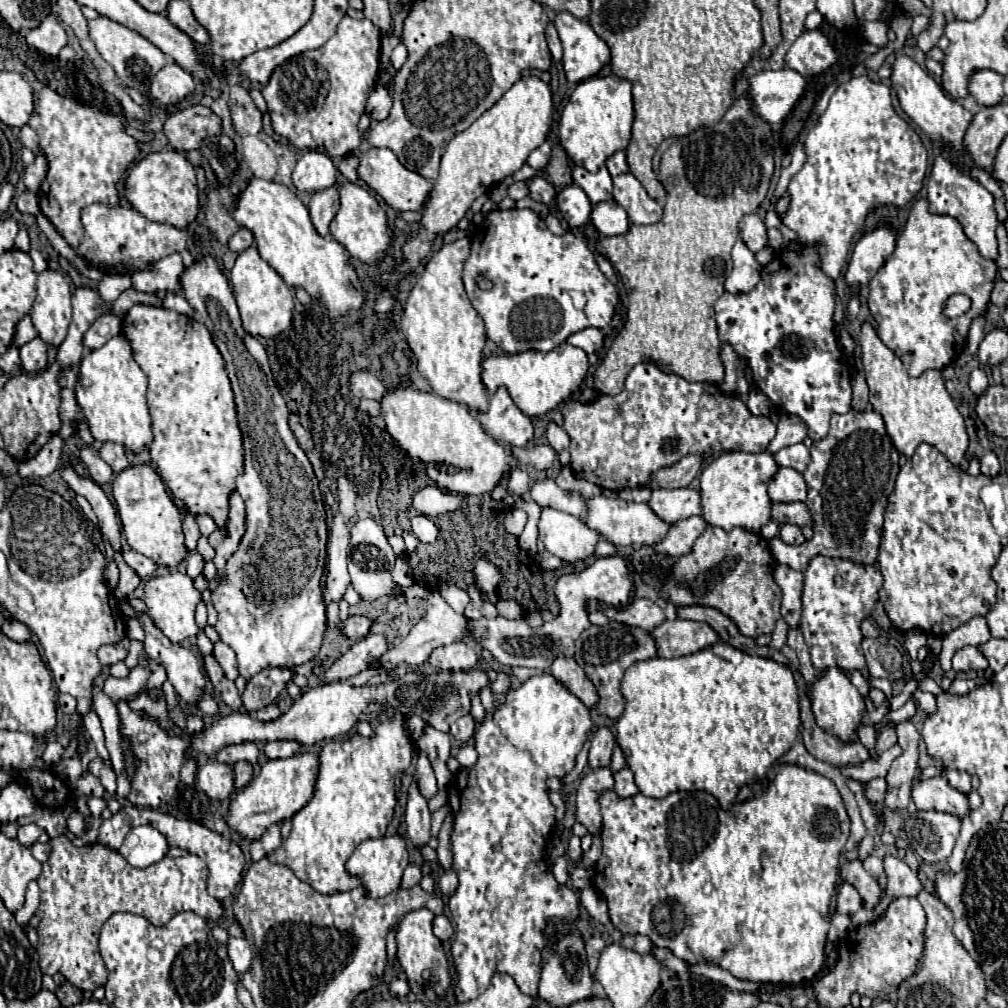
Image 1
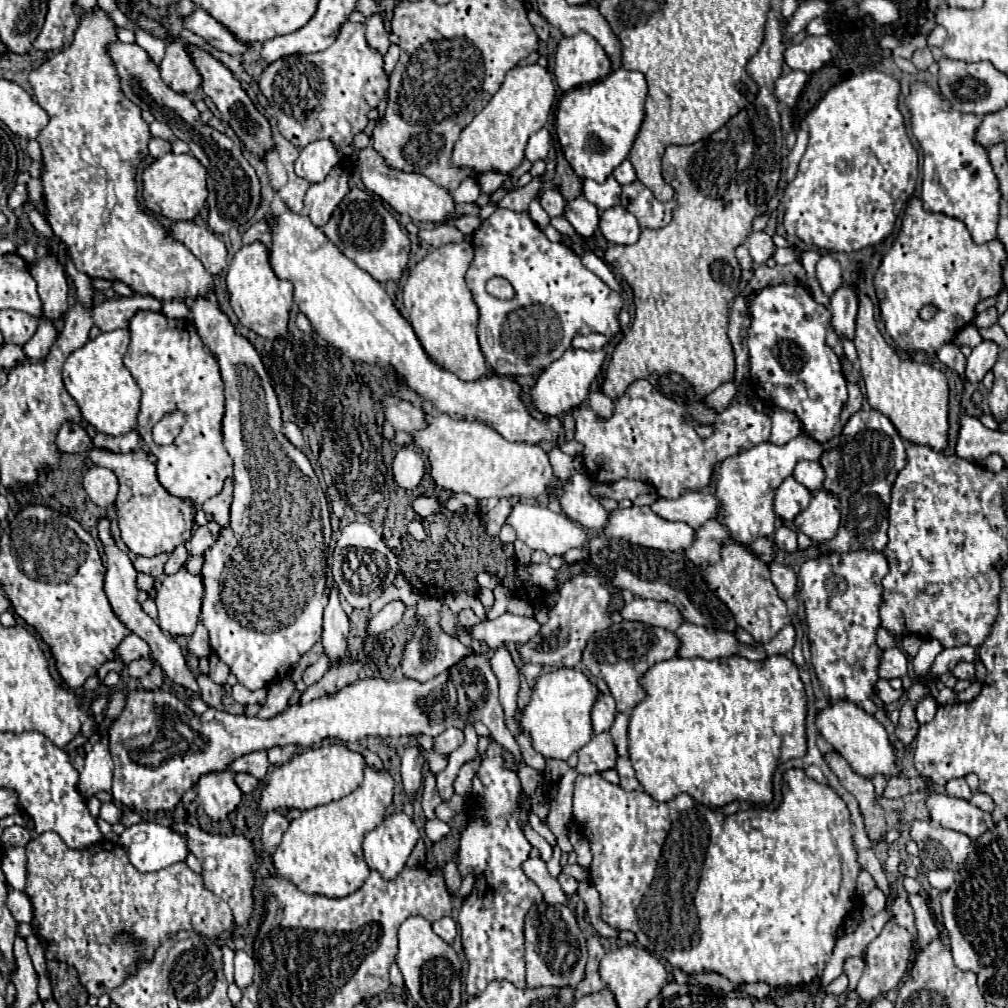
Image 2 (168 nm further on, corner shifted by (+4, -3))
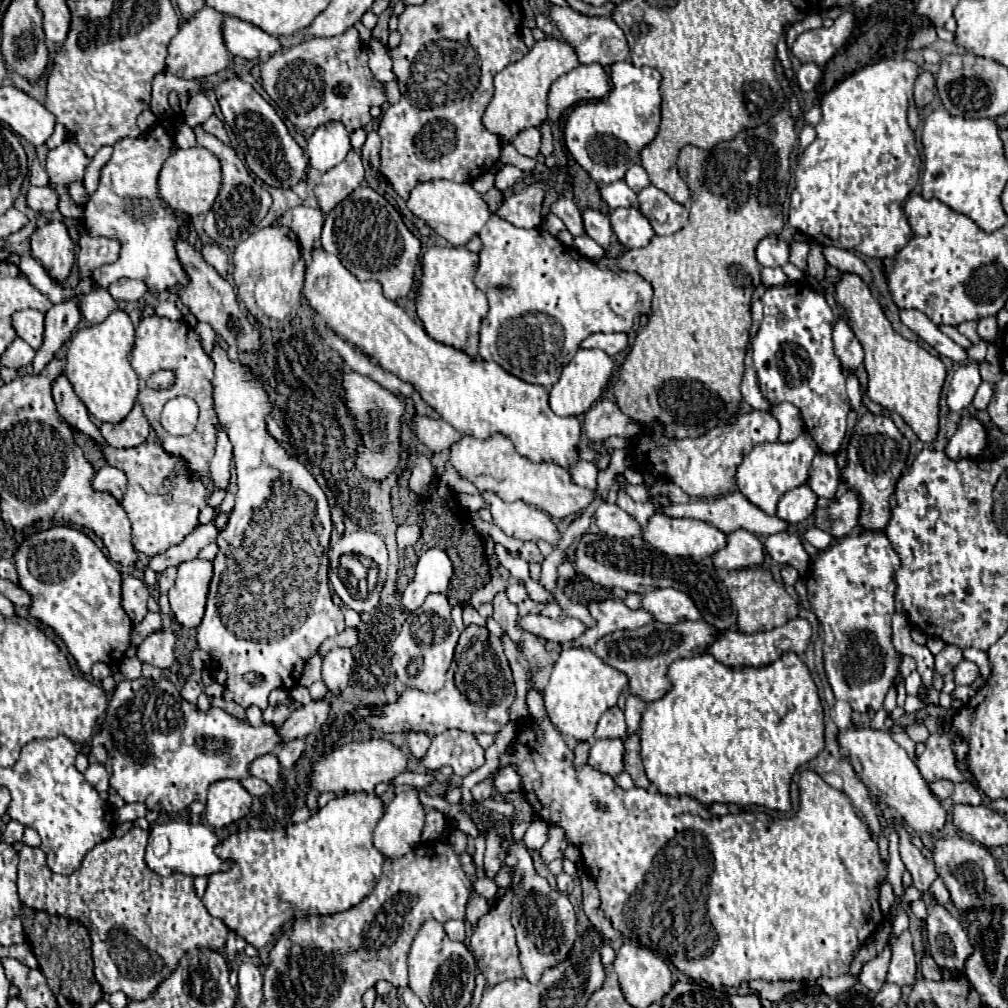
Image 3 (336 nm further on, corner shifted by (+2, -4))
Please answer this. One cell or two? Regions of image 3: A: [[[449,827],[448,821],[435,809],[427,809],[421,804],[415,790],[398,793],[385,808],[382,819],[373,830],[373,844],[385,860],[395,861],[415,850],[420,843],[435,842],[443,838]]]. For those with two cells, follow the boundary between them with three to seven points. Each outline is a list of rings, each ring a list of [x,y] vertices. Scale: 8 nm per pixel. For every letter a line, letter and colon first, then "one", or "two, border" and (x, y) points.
A: two, border (426, 808), (424, 811), (424, 825), (420, 835), (422, 841)

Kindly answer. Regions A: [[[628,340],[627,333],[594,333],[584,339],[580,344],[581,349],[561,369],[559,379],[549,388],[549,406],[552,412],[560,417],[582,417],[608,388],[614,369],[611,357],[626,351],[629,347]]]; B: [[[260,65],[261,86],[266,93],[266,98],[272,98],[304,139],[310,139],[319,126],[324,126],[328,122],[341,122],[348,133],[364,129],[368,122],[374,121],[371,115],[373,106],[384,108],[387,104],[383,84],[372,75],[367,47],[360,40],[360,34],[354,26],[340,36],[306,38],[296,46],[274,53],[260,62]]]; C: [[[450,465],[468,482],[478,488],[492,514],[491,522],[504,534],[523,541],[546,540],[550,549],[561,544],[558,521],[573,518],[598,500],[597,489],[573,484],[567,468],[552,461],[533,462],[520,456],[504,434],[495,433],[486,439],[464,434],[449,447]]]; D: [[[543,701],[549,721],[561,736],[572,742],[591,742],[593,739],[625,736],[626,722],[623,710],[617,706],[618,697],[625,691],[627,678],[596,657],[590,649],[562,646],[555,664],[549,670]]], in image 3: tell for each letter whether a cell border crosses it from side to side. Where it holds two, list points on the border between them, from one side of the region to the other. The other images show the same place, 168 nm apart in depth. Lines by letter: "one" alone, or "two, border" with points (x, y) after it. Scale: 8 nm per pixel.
A: two, border (581, 349), (601, 349), (611, 356)
B: one
C: two, border (480, 493), (482, 491), (492, 492), (508, 502), (521, 499), (546, 511), (557, 521)
D: two, border (616, 705), (608, 707), (601, 714), (593, 731), (593, 738)

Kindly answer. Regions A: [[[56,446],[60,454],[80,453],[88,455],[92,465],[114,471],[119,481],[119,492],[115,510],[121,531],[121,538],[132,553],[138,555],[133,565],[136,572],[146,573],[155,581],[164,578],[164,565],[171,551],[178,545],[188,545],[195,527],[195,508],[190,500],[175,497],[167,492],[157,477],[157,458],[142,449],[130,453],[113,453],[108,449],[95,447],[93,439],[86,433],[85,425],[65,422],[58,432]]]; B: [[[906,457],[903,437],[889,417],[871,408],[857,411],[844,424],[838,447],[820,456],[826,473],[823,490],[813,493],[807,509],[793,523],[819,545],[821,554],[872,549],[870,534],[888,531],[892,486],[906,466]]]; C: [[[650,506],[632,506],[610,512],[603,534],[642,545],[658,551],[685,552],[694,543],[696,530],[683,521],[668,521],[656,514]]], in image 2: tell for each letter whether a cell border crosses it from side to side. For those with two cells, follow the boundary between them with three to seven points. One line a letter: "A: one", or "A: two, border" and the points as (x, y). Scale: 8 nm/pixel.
A: two, border (169, 554), (164, 551), (153, 556), (138, 556)
B: two, border (823, 490), (830, 490), (837, 497), (840, 503), (840, 520), (834, 536), (818, 544)
C: one

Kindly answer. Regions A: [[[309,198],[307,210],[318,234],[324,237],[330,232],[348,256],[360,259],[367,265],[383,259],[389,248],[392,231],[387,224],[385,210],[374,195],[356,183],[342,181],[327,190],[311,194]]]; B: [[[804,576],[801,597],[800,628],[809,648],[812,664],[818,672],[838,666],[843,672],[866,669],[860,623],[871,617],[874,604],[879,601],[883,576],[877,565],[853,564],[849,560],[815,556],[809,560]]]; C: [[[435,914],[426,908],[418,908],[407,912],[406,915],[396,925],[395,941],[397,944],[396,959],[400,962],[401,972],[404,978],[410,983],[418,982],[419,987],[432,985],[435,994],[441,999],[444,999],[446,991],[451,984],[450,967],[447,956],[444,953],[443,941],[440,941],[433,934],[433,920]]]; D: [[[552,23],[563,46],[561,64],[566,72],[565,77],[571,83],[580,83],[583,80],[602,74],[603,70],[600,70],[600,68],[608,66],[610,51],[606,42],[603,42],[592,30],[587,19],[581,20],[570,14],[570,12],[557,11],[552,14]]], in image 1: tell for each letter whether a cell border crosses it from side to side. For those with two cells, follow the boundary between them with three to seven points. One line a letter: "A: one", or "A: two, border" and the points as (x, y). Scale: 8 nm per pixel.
A: two, border (339, 184), (337, 188), (338, 206), (328, 224), (329, 231)
B: one
C: one
D: one

